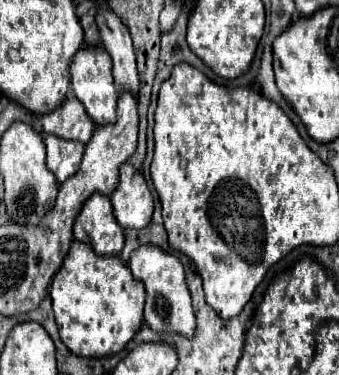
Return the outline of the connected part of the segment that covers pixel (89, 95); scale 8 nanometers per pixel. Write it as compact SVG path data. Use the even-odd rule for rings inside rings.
M101 46L81 48L69 66L71 88L95 124L111 124L117 118L117 86L111 74L111 56Z

